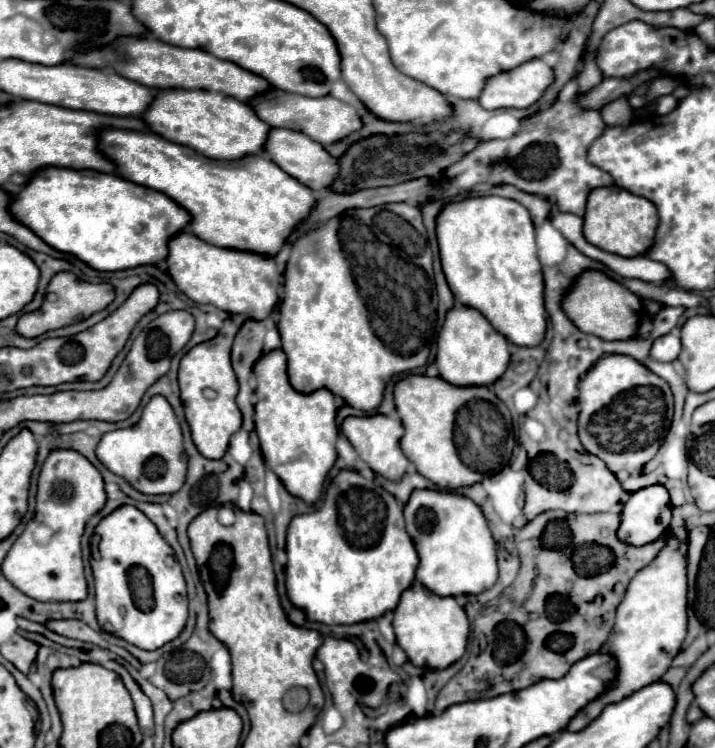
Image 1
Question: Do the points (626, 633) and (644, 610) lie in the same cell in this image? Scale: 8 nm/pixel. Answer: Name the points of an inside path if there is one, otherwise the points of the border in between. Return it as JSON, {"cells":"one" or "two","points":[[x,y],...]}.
{"cells":"one","points":[[639,623]]}

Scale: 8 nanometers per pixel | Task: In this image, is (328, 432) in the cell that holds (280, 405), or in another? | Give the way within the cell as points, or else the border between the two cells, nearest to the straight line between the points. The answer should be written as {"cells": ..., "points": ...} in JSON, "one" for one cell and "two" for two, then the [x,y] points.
{"cells":"one","points":[[290,414],[300,419]]}

